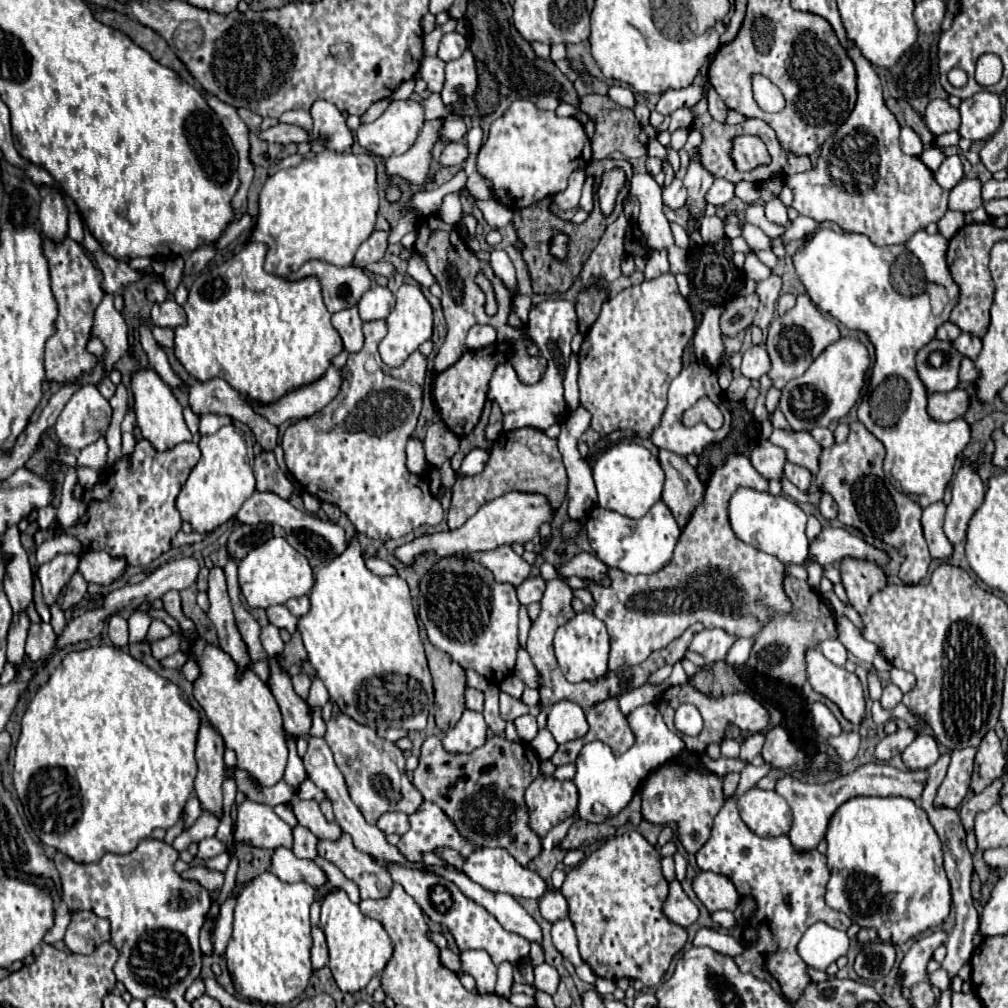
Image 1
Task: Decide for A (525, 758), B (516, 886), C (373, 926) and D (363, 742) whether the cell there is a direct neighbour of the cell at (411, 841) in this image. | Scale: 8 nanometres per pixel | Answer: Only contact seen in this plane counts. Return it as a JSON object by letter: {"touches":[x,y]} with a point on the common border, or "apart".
{"A":{"touches":[453,822]},"B":{"touches":[458,852]},"C":"apart","D":{"touches":[418,808]}}

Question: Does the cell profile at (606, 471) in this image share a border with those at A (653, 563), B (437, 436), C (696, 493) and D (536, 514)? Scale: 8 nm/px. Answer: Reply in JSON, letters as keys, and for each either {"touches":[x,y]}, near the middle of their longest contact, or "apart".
{"A":{"touches":[624,514]},"B":"apart","C":{"touches":[664,476]},"D":"apart"}

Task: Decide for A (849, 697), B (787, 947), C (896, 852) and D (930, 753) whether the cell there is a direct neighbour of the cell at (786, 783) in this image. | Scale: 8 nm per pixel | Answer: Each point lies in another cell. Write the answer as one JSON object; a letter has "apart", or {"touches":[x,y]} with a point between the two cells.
{"A":"apart","B":{"touches":[796,850]},"C":{"touches":[866,795]},"D":{"touches":[914,769]}}

